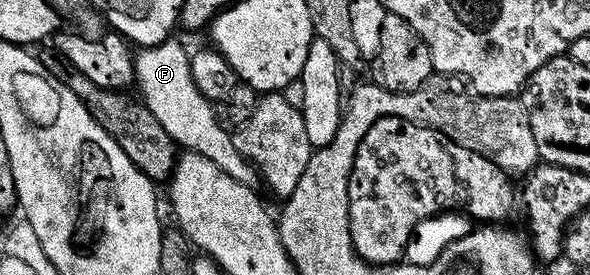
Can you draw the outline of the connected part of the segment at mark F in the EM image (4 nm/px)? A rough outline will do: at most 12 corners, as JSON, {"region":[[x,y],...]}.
{"region":[[169,40],[134,58],[139,97],[177,147],[255,187],[255,166],[220,127]]}

